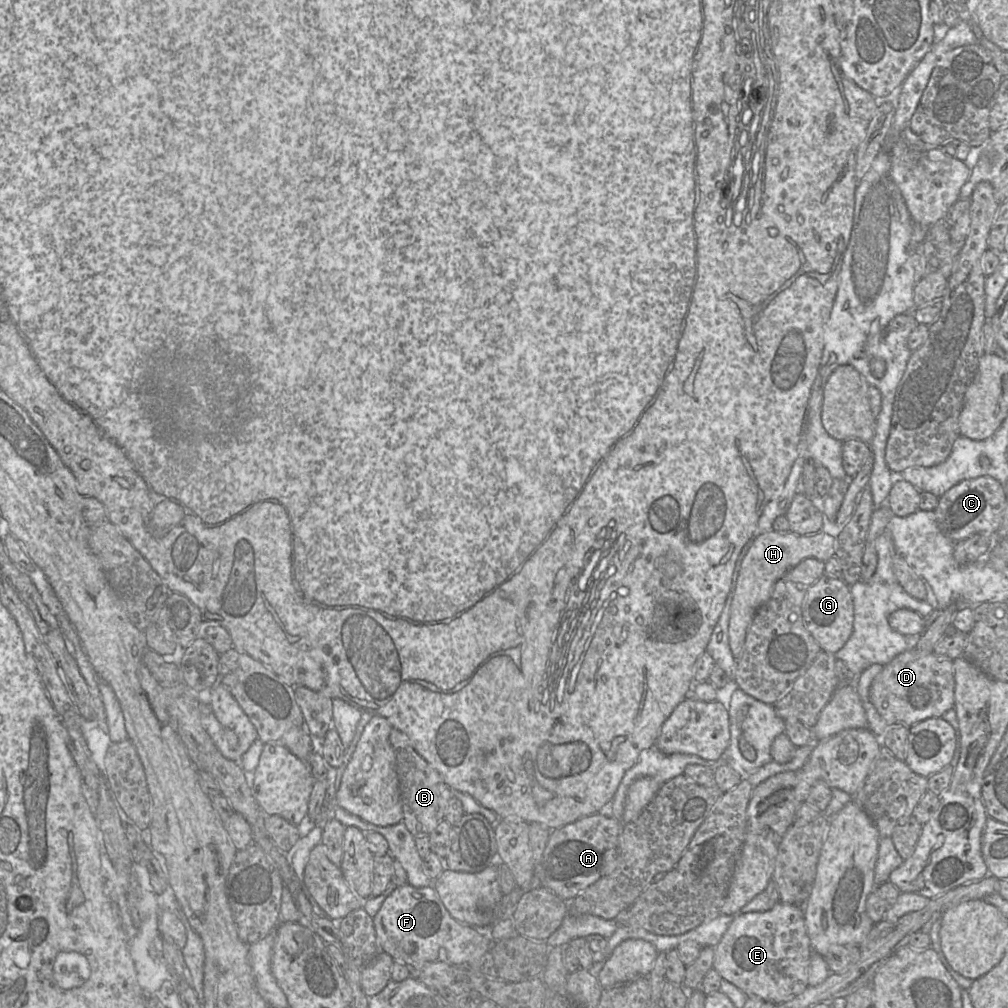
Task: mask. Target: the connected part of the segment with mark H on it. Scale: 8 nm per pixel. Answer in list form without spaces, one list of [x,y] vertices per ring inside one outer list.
[[[825,519],[825,526],[821,531],[815,534],[799,535],[791,531],[778,532],[775,530],[771,530],[769,532],[758,535],[754,539],[751,547],[749,548],[742,561],[736,581],[734,596],[730,606],[728,639],[731,652],[736,659],[739,658],[741,655],[746,639],[747,630],[756,614],[756,611],[761,605],[769,600],[776,582],[788,570],[790,570],[806,558],[813,557],[826,562],[829,558],[833,557],[837,549],[837,539],[835,536],[835,531],[837,531],[839,528],[840,527],[834,527],[834,525],[828,524]]]

